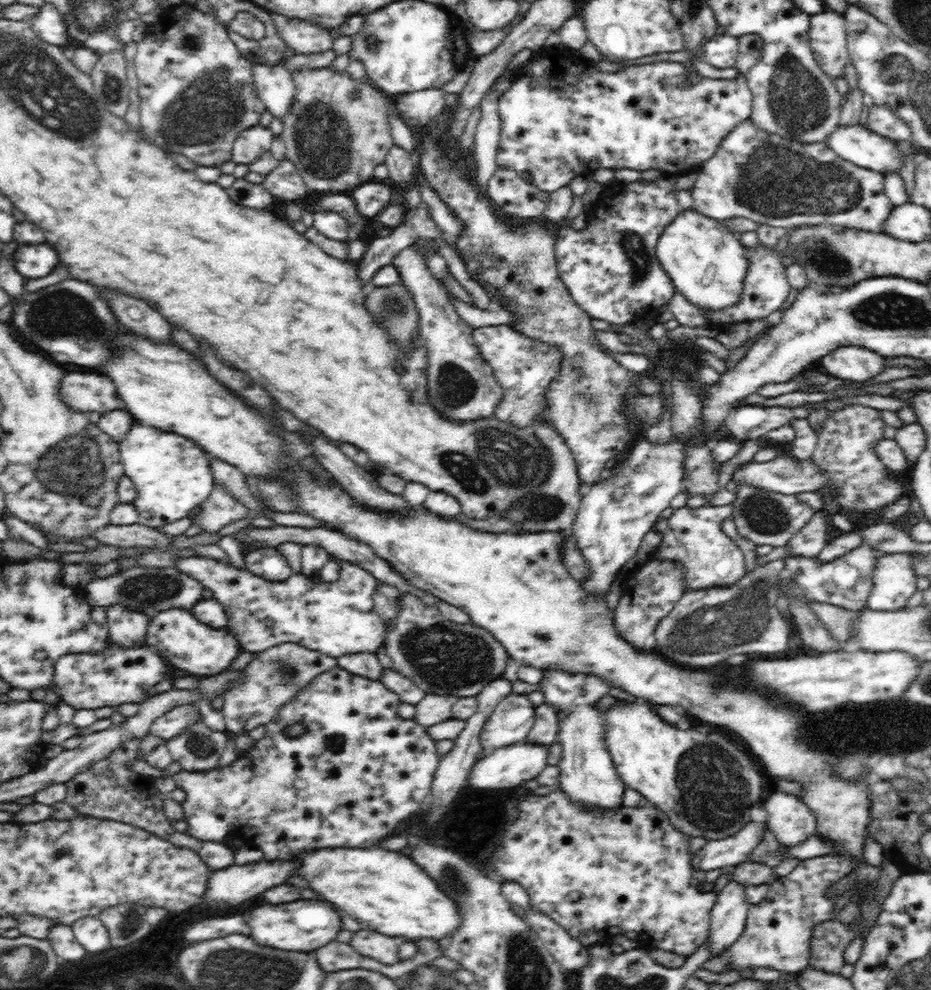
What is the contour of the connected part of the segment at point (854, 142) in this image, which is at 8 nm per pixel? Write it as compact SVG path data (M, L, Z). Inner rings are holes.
M836 125L825 144L839 158L865 169L898 173L903 165L901 152L886 137L858 125Z

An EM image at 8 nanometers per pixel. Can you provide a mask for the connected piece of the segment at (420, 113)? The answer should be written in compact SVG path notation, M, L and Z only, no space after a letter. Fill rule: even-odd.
M428 88L420 92L404 93L395 101L395 111L408 125L423 127L444 111L446 94L443 88Z

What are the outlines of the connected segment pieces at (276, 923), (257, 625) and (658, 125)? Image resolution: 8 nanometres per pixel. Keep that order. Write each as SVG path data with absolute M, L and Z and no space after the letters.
M298 900L288 904L262 904L250 912L248 926L252 930L252 938L262 946L274 946L280 950L296 950L296 952L312 952L330 940L336 938L342 922L336 910L330 904L322 904L316 900Z
M199 556L178 558L175 564L180 571L200 581L207 592L224 607L229 621L226 630L236 637L242 651L257 653L283 642L291 642L336 658L345 654L376 653L385 644L388 630L374 610L373 594L378 580L357 564L338 559L332 559L331 563L337 570L338 579L330 582L324 582L318 576L294 572L286 580L268 581L248 569L236 568L214 558Z
M560 46L558 48L542 48L535 53L534 57L520 70L516 71L512 77L513 82L510 90L506 90L498 99L498 112L500 125L500 144L498 144L498 154L496 154L496 164L502 168L511 168L520 175L523 172L530 173L531 183L545 193L554 192L560 187L569 185L576 176L586 176L597 168L609 168L620 170L620 168L632 168L642 172L650 168L658 169L663 176L679 176L696 166L700 166L704 161L708 161L720 146L724 137L743 120L750 117L753 94L748 87L747 80L739 74L733 80L712 80L704 78L697 83L685 83L687 80L687 66L680 62L659 61L649 64L636 64L618 70L618 72L598 72L594 63L584 60L577 55L577 50Z

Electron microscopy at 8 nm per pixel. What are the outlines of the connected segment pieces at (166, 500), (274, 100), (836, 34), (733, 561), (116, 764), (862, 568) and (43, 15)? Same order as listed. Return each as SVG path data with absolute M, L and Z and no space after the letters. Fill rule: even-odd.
M131 420L126 436L119 442L119 451L124 474L136 486L137 498L132 504L139 513L141 526L157 529L188 518L192 509L202 505L217 486L210 455L191 438Z
M284 64L253 65L253 80L262 104L274 117L283 120L296 94L296 85Z
M833 10L810 16L809 40L820 70L832 79L841 78L849 60L846 20Z
M705 505L701 508L692 509L689 507L673 509L667 513L668 527L663 531L663 538L654 556L660 560L672 560L680 562L684 568L684 581L686 581L686 591L693 591L715 586L726 586L734 584L740 580L746 572L744 555L734 540L730 539L722 531L722 522L731 518L734 507Z
M136 737L126 739L108 757L93 762L88 770L75 774L65 782L67 786L65 801L83 816L110 819L137 826L157 837L168 839L176 846L195 850L206 865L214 871L232 866L234 852L223 842L200 841L172 827L172 822L166 818L163 809L166 794L156 790L154 777L145 777L132 770L132 764L136 760L143 759L144 756L140 753L140 739Z
M862 541L860 548L850 550L833 562L822 563L815 558L790 556L785 558L785 569L790 573L789 578L798 583L806 600L862 611L867 608L866 600L872 592L872 574L882 556L884 554L881 555L876 548L871 548L868 542Z
M44 3L34 20L31 22L34 33L47 44L65 47L68 44L69 34L63 22L60 11L50 3Z

